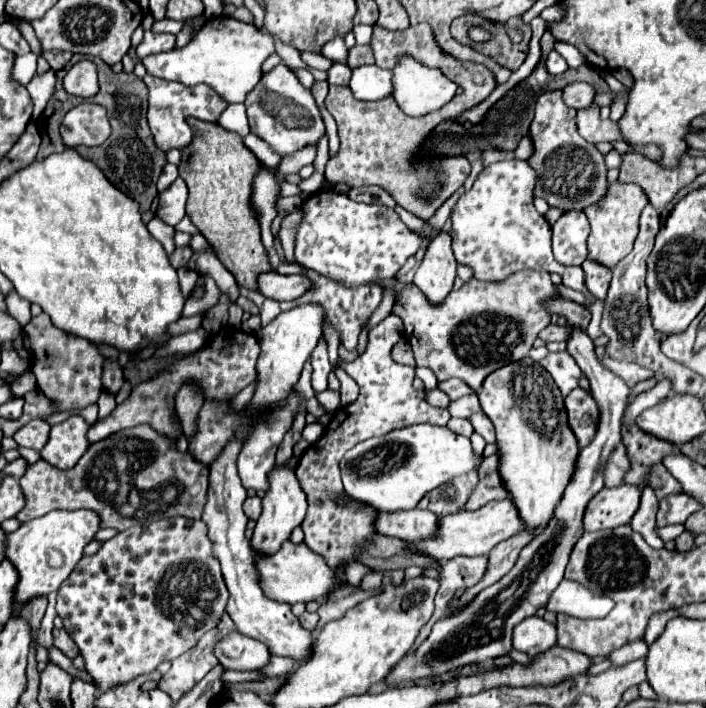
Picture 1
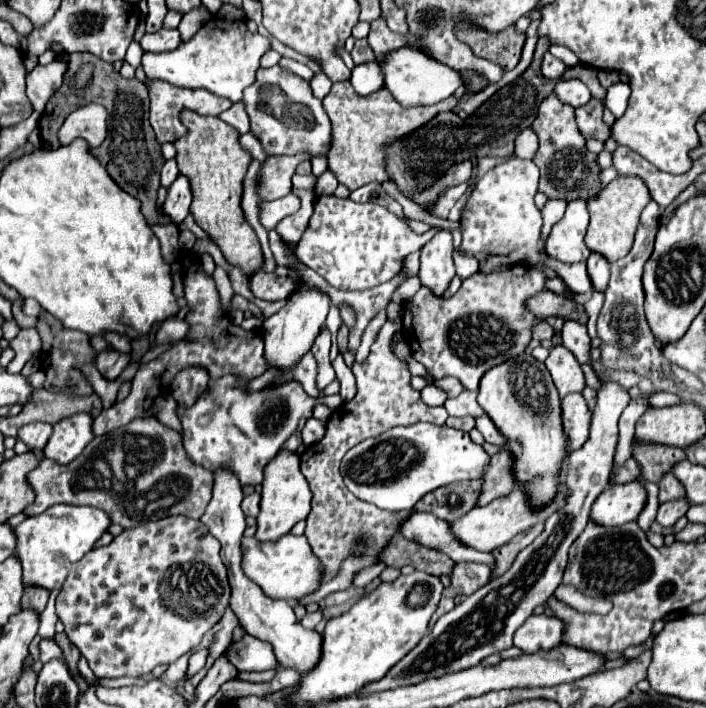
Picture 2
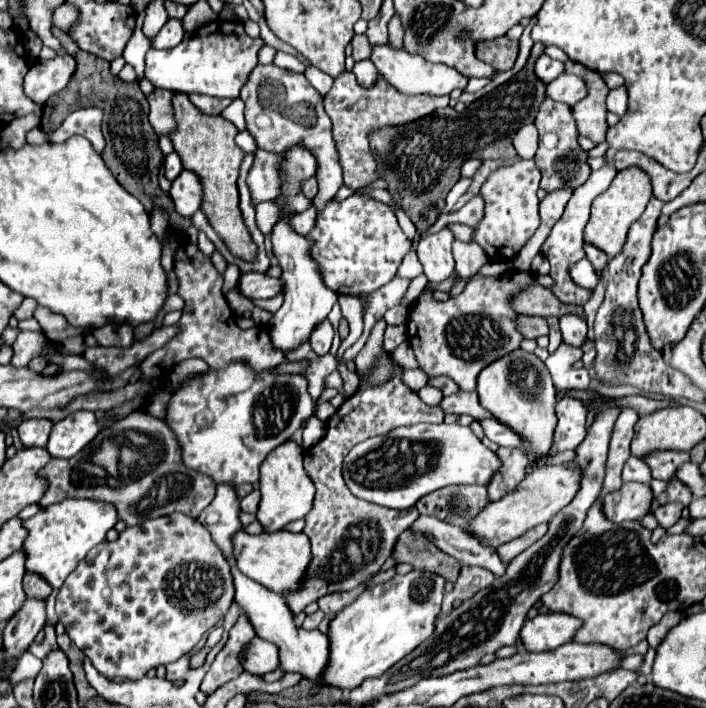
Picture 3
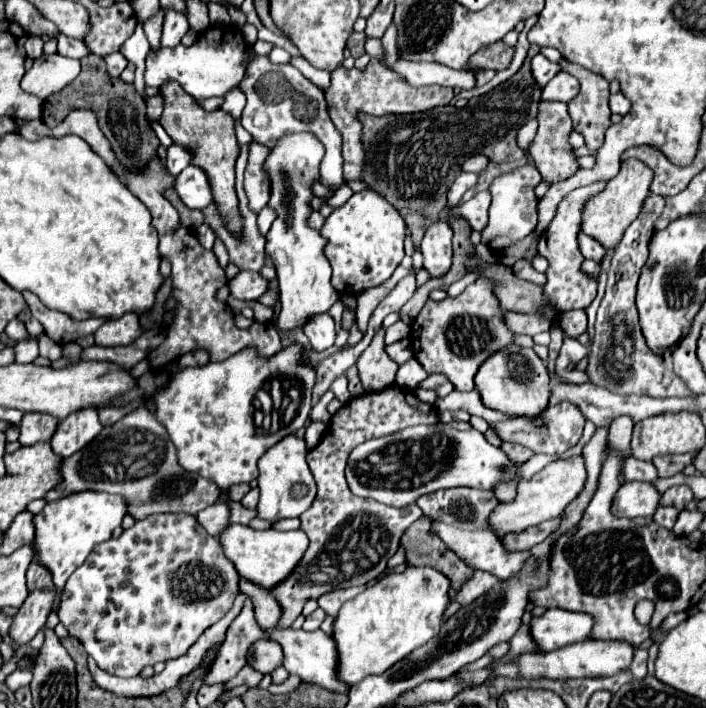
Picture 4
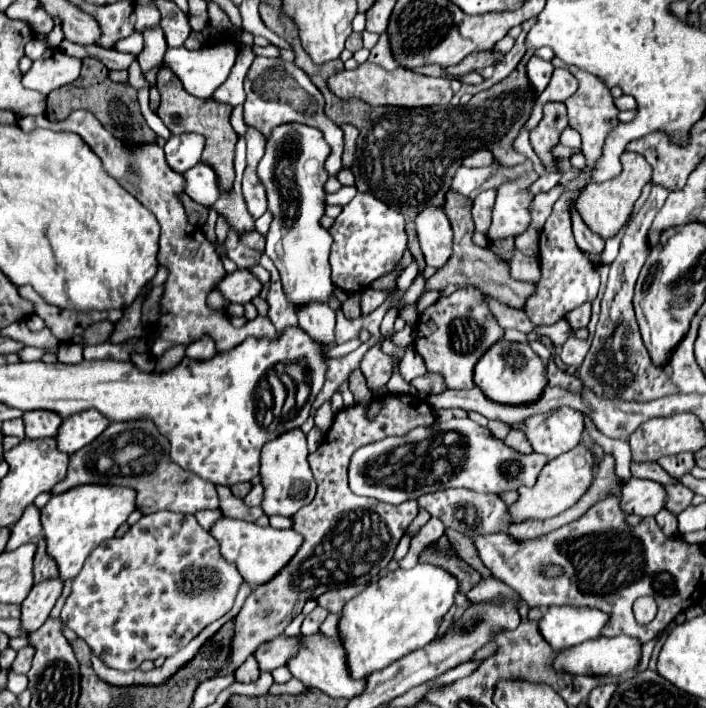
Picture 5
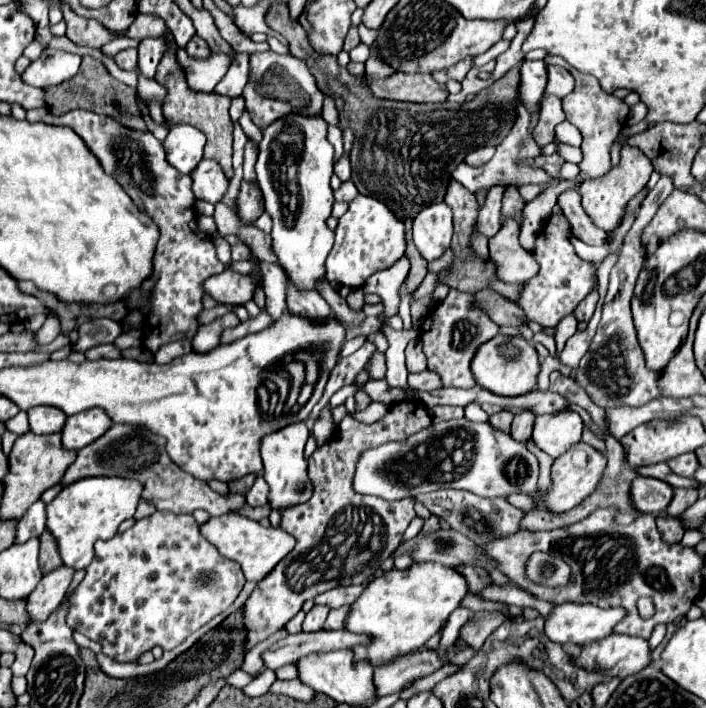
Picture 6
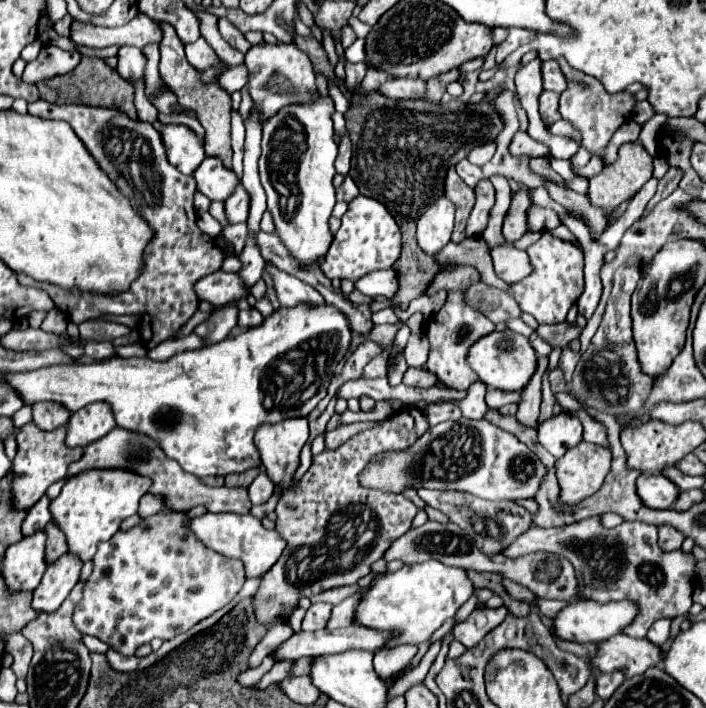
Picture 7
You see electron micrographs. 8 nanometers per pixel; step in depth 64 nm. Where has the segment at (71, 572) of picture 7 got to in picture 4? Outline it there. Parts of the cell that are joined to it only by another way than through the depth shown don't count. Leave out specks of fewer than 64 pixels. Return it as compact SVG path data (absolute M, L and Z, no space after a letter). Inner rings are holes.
M36 590L18 608L18 614L14 616L14 622L8 632L18 646L28 644L36 636L36 632L44 628L46 618L52 610L52 600L54 600L54 590L40 590L40 592Z

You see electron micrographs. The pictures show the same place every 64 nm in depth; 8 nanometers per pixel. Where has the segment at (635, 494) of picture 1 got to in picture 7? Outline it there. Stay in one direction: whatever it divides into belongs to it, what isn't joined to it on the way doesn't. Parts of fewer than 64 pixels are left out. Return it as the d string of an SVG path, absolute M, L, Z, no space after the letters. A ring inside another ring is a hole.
M640 476L636 480L636 494L644 506L654 510L668 510L678 498L678 488L664 476Z

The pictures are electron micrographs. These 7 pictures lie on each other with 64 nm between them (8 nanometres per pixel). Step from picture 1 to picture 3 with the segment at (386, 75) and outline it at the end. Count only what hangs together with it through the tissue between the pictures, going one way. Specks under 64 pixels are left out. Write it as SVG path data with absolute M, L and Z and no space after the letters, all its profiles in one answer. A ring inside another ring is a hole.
M372 60L356 62L354 68L352 68L352 74L356 76L356 80L358 80L358 84L360 84L362 88L370 88L372 84L376 84L376 80L378 80L378 76L380 76L380 72L378 72L378 68L372 64Z

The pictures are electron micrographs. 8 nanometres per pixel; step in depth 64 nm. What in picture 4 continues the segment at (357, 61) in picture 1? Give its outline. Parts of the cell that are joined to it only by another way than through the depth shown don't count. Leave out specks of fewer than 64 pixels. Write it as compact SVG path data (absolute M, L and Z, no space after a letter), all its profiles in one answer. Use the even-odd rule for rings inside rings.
M354 32L354 34L350 36L350 40L348 40L348 50L350 50L350 54L352 54L354 58L358 58L360 54L364 54L364 42L366 42L366 34L364 34L364 32L362 32L362 34Z

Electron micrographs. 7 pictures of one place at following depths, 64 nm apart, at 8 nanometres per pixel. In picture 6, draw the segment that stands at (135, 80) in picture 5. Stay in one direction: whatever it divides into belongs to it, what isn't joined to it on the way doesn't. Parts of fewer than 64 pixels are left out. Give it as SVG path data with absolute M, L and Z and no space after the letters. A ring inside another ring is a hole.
M136 70L136 74L138 74L138 94L140 96L144 96L144 98L160 98L160 102L164 100L164 96L166 96L166 90L156 82L156 80L148 80L148 78L144 78L144 76L140 76L140 72Z

